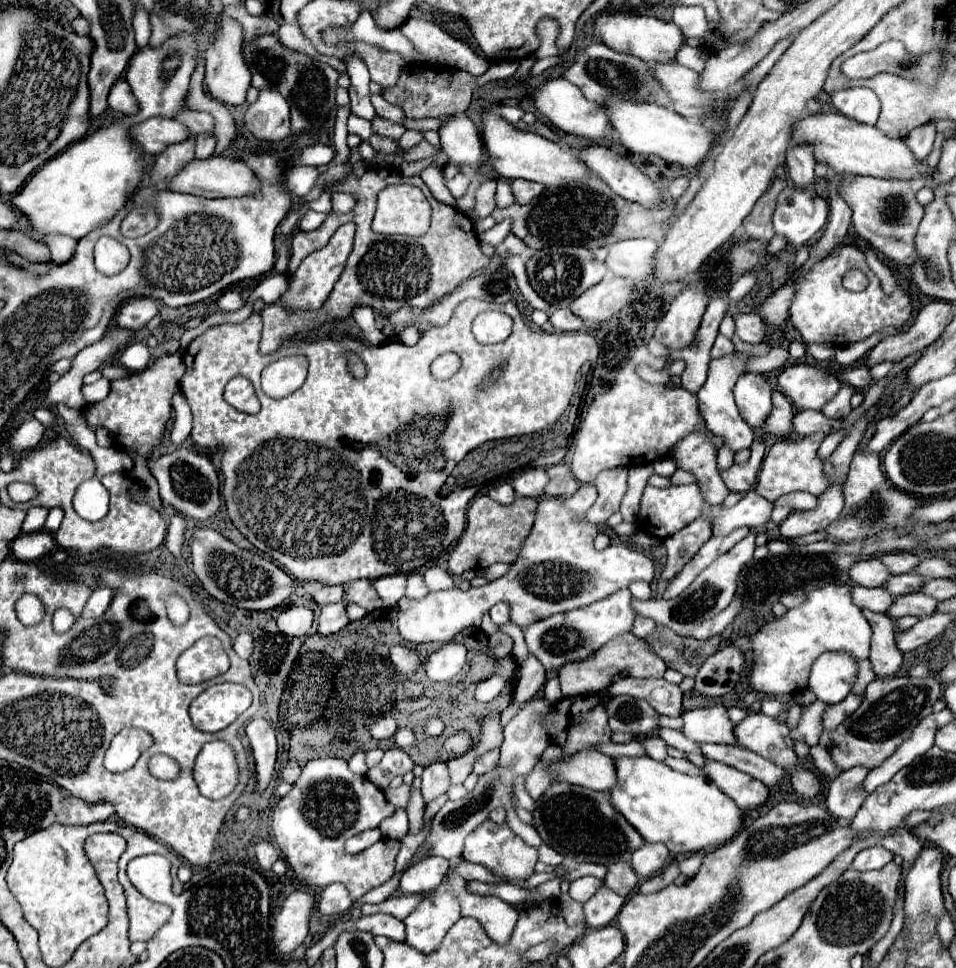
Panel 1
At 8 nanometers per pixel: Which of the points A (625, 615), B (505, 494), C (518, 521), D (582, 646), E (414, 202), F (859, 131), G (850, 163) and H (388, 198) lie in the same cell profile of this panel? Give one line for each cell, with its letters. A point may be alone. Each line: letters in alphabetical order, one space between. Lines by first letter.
A D
B
C
E H
F G

